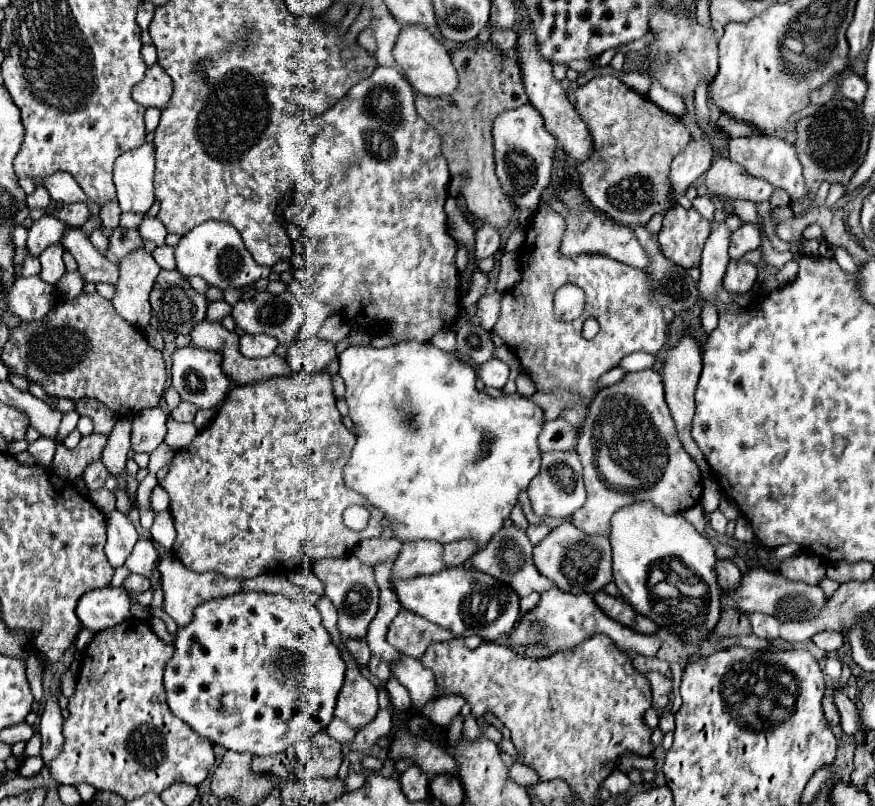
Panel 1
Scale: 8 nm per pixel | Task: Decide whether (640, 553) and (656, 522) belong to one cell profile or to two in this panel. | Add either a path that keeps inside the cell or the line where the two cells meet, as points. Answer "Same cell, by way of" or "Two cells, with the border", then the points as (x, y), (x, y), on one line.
Same cell, by way of (643, 543)

